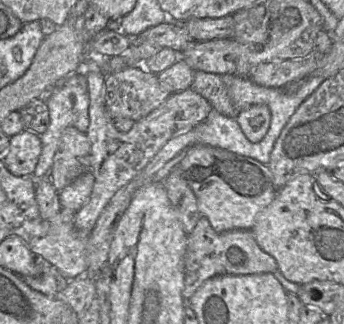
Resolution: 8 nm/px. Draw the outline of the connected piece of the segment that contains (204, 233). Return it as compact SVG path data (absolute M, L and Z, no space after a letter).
M201 216L188 235L184 256L185 280L182 292L187 302L199 287L208 279L218 275L250 275L274 273L278 270L275 259L266 253L256 242L251 230L231 230L217 232L208 219Z

